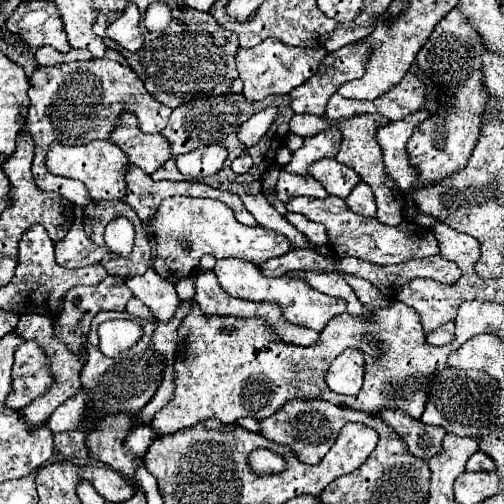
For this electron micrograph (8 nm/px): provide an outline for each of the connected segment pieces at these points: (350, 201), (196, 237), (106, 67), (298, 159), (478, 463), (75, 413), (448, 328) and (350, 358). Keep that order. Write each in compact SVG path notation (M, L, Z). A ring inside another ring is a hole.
M365 181L357 183L357 187L351 191L351 195L345 199L345 203L349 205L349 209L353 209L365 217L373 217L377 213L375 197L371 193L371 187Z
M169 197L165 199L157 213L153 215L151 227L155 231L155 261L153 269L169 279L177 281L191 273L197 267L201 255L209 253L213 257L241 257L251 263L263 263L271 257L279 257L291 251L291 243L285 235L265 229L261 225L247 227L241 225L231 207L223 205L217 199L193 199L193 197Z
M107 49L107 53L101 59L93 61L61 63L57 67L37 67L29 83L31 83L29 87L31 105L23 133L29 135L35 143L33 179L39 189L55 191L75 205L87 205L91 197L81 181L53 175L47 169L45 159L53 143L85 145L95 139L107 139L121 111L135 113L141 131L159 133L165 129L169 115L173 111L171 107L165 107L163 103L153 99L153 95L145 89L143 81L135 75L125 57L115 49Z
M331 129L327 133L319 133L315 137L305 139L303 147L293 153L289 165L285 165L283 171L297 173L297 175L309 173L309 169L311 169L309 165L313 165L315 161L319 161L323 157L335 157L337 155L339 141L341 141L341 135L337 133L337 129Z
M481 451L471 455L465 467L467 467L467 471L497 471L497 463L489 455L485 455Z
M77 393L75 397L69 397L63 405L59 405L53 415L47 421L47 427L53 433L73 431L77 425L81 425L81 413L85 413L85 393Z
M443 323L441 327L437 327L437 329L433 331L433 335L427 337L427 341L429 341L431 345L437 345L437 347L447 345L447 343L453 341L453 339L455 339L455 325L453 325L453 323Z
M345 349L339 357L333 359L325 373L325 383L331 391L343 395L355 395L363 385L365 355L359 349Z

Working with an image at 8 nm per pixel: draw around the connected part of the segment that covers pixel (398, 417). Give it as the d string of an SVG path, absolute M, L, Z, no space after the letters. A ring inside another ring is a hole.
M381 411L381 419L407 443L409 453L413 453L419 459L429 461L437 453L441 453L445 429L423 425L417 419L405 417L405 413L393 413L393 411Z

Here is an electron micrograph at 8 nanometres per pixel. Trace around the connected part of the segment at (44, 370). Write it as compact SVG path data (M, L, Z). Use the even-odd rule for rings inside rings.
M25 341L15 353L13 363L13 391L7 397L7 405L23 409L33 399L41 397L55 383L55 375L49 369L47 353L37 341Z

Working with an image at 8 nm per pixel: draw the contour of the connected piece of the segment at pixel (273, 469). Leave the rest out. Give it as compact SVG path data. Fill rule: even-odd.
M255 449L249 457L249 467L255 469L257 475L277 475L287 469L287 463L279 453L273 453L269 449Z

